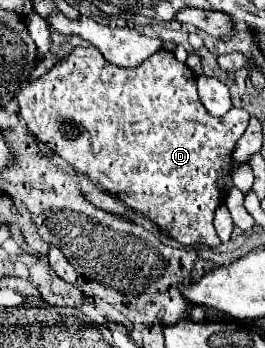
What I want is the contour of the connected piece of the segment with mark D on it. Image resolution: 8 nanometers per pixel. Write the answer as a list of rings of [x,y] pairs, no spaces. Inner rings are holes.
[[[94,47],[88,49],[74,49],[64,61],[60,61],[56,67],[52,67],[52,71],[48,71],[44,77],[32,81],[28,87],[24,87],[18,95],[16,95],[18,103],[20,103],[20,117],[26,121],[30,133],[44,145],[48,145],[48,149],[54,155],[60,155],[66,163],[70,163],[78,173],[88,175],[100,189],[116,195],[124,205],[128,205],[134,211],[144,213],[150,221],[154,221],[166,235],[174,237],[178,243],[182,245],[194,245],[194,243],[202,243],[208,247],[216,247],[220,245],[220,239],[214,231],[212,219],[214,219],[214,211],[216,207],[222,203],[220,191],[216,189],[216,179],[224,177],[230,173],[232,169],[232,151],[238,143],[238,139],[244,135],[246,127],[248,127],[248,111],[246,109],[232,109],[228,111],[224,117],[212,117],[206,107],[202,105],[202,101],[198,99],[198,91],[196,91],[196,75],[190,71],[190,67],[186,63],[180,63],[170,51],[160,49],[156,55],[148,57],[144,63],[140,63],[140,67],[128,69],[128,67],[116,67],[112,63],[108,63],[104,59],[104,55],[100,55],[100,51],[96,51]]]

